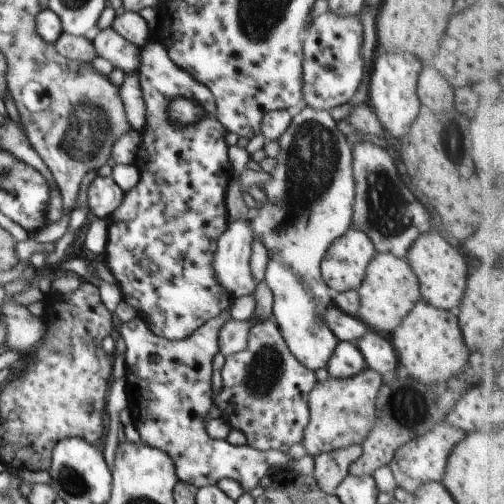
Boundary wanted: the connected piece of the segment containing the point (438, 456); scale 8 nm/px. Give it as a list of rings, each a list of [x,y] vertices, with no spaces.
[[[446,420],[434,427],[434,430],[426,432],[414,440],[409,440],[402,448],[396,450],[392,462],[389,467],[396,480],[398,487],[403,488],[410,496],[416,494],[416,490],[427,482],[442,482],[444,473],[446,472],[446,462],[448,462],[448,454],[450,450],[454,450],[456,442],[462,442],[464,436],[463,430],[458,430],[450,424],[446,424]]]

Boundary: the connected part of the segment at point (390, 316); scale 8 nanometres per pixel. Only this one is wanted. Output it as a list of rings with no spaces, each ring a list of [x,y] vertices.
[[[376,253],[367,266],[364,280],[358,288],[361,300],[359,319],[370,330],[393,333],[404,317],[421,300],[419,280],[406,258],[390,253]]]

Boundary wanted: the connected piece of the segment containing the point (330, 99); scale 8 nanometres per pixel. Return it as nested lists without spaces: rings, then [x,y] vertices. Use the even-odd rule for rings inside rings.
[[[332,11],[312,17],[303,37],[303,101],[314,110],[330,108],[351,102],[366,74],[362,44],[364,31],[357,16],[338,16]]]

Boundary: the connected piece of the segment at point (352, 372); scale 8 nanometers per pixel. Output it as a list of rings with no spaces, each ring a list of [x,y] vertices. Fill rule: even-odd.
[[[338,341],[338,346],[327,364],[329,376],[337,379],[352,378],[368,368],[355,343],[344,341]]]

